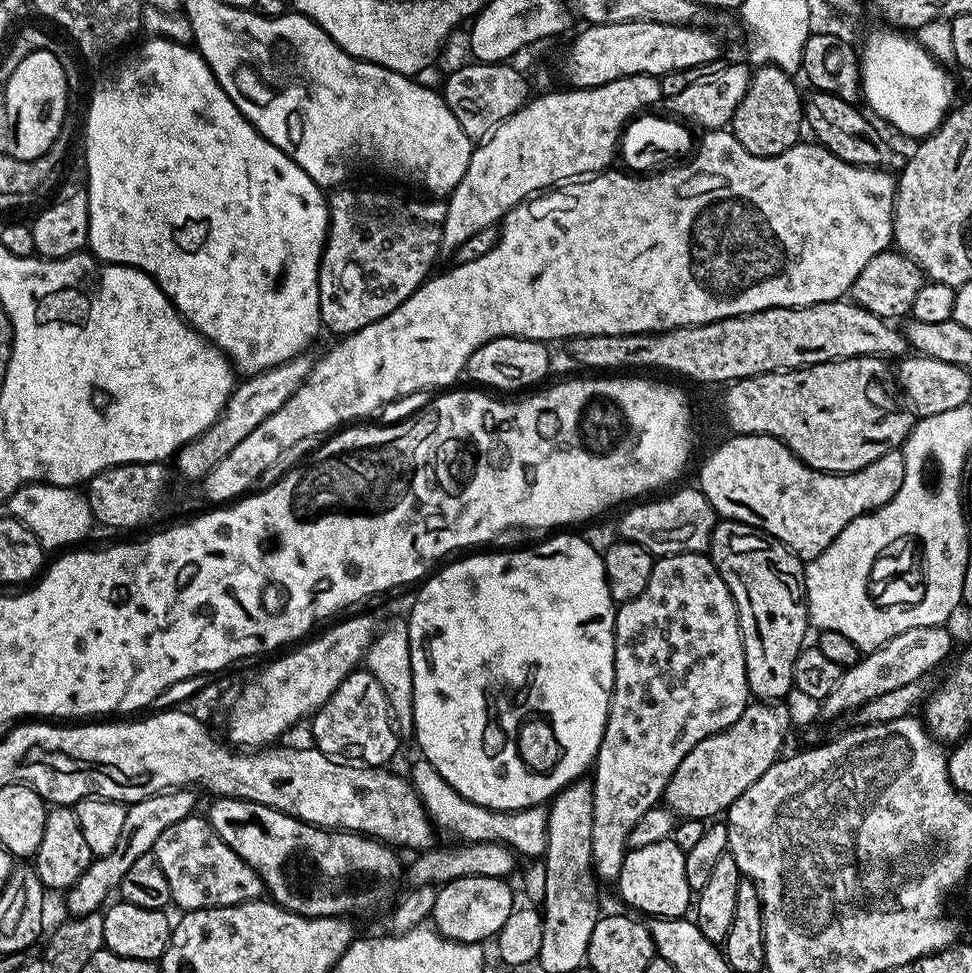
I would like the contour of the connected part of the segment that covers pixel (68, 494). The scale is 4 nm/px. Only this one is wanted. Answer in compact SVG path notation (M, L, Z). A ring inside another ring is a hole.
M46 483L24 484L6 501L6 512L13 520L25 524L45 550L64 550L79 545L76 543L86 539L88 531L94 528L88 497L76 486L63 488Z

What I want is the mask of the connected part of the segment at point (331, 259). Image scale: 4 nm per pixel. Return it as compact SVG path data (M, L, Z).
M337 187L327 197L328 237L318 274L321 325L327 331L329 328L339 334L357 332L386 318L386 314L398 310L398 306L402 306L402 302L406 302L406 298L410 298L410 294L429 279L432 263L442 252L442 226L448 209L447 203L440 198L411 200L408 196L395 196L392 192L348 187Z

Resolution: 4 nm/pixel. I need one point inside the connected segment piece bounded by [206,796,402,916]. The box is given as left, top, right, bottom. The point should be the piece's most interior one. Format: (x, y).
(310, 871)

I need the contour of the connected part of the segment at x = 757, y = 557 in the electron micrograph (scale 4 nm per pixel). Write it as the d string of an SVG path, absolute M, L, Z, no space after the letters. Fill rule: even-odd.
M723 518L717 519L716 528L712 532L710 559L712 565L722 574L722 582L726 582L736 603L749 693L760 702L783 701L784 695L793 691L794 662L806 647L804 635L808 628L810 629L808 602L804 594L805 565L782 541L774 540L759 530L753 530L749 524L739 524L737 520Z

